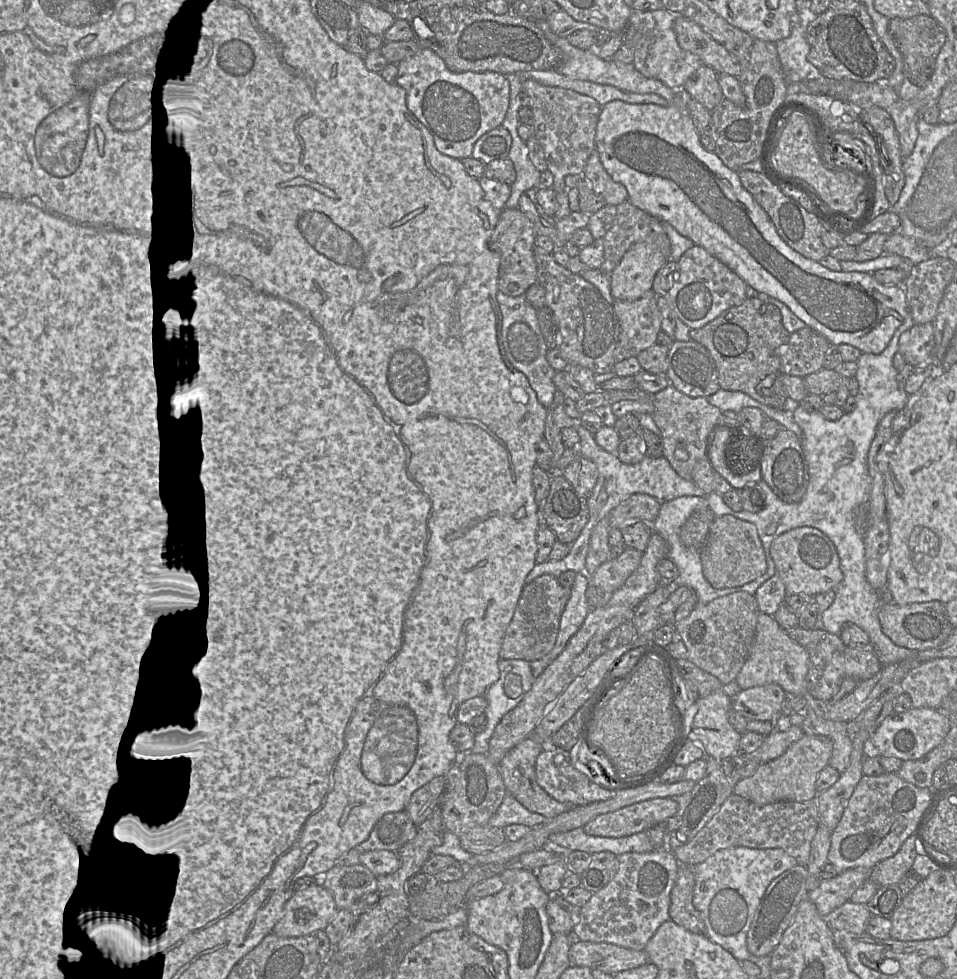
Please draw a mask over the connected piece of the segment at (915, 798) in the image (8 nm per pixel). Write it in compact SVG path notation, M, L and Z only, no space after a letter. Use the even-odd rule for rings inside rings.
M897 773L863 775L838 825L831 832L828 863L840 874L856 867L872 868L880 861L895 855L909 836L917 835L935 796L936 791L919 788L900 778Z

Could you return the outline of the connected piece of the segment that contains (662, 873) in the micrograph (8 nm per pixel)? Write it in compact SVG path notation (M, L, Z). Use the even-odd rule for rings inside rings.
M671 850L630 852L617 856L617 872L613 879L592 893L591 898L579 908L571 931L574 939L644 950L660 925L670 920L670 893L679 865Z

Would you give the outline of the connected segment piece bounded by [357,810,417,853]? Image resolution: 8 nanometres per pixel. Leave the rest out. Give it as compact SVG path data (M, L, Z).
M405 810L385 814L374 825L369 837L357 847L360 852L389 850L398 852L416 834L417 826Z

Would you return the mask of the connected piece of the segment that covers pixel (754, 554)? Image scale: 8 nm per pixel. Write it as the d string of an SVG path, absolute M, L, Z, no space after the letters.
M732 515L715 517L699 551L703 574L717 589L742 586L762 576L767 570L765 551L756 526Z

